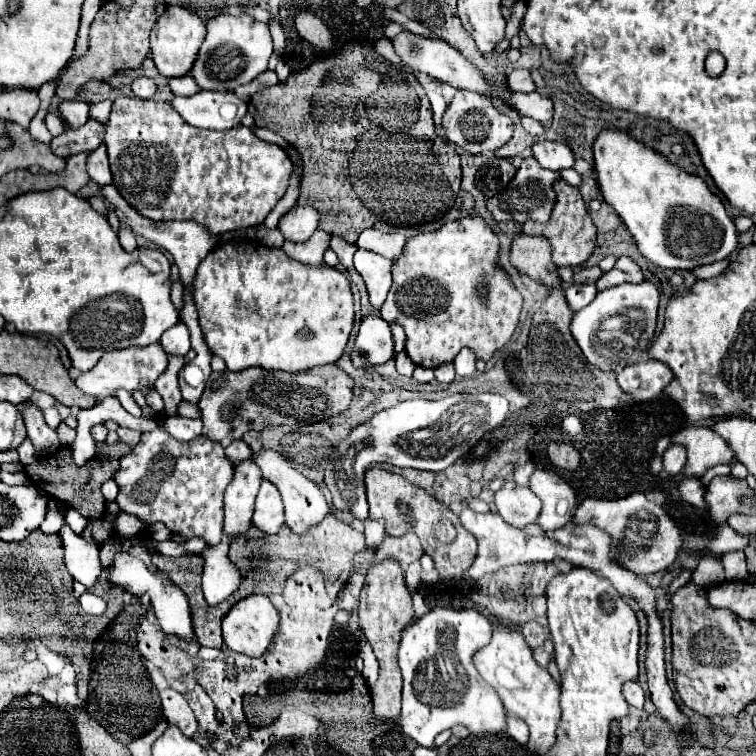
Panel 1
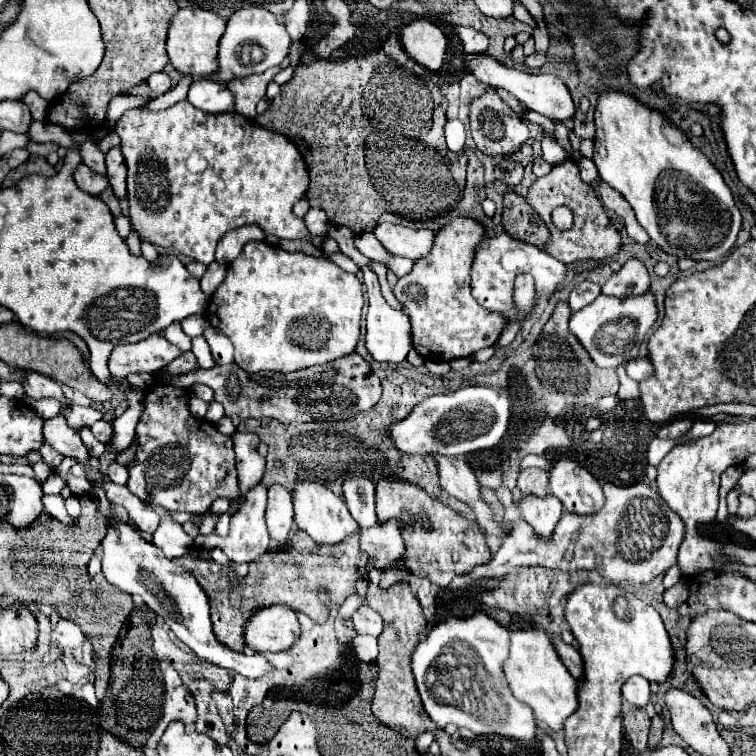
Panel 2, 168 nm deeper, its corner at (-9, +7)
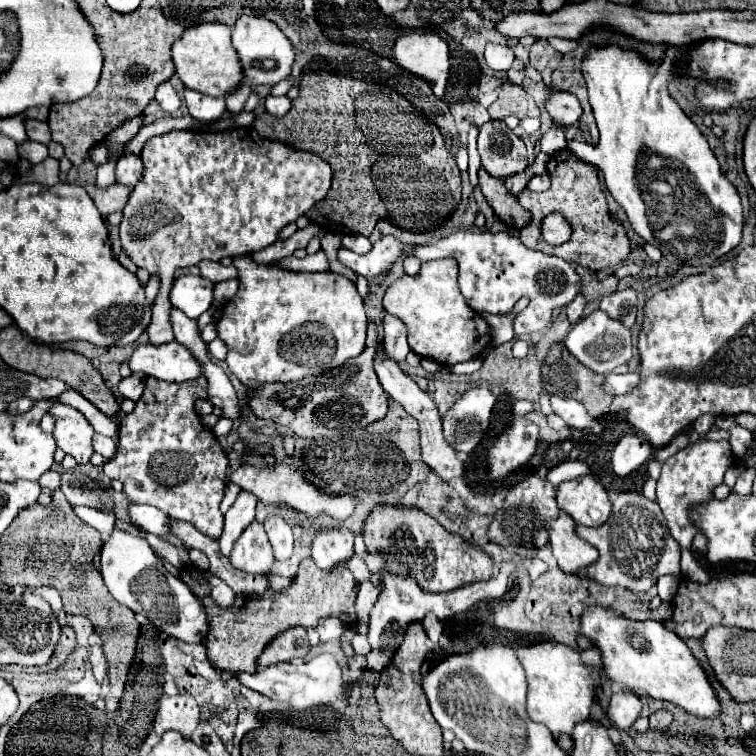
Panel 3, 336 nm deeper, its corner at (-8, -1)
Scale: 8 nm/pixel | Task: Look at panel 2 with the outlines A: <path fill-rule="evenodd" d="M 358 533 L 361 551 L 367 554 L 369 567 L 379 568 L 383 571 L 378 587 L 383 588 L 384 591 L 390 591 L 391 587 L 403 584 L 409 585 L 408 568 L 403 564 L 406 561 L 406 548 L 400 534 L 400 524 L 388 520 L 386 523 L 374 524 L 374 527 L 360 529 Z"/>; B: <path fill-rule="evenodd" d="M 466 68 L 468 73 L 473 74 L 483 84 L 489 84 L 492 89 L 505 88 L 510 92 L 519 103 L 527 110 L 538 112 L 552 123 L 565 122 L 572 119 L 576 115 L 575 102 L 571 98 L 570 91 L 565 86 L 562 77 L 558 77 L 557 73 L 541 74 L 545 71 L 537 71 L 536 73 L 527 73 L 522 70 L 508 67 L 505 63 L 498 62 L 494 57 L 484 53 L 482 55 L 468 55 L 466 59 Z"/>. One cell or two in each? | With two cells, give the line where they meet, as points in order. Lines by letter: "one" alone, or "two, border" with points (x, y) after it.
A: one
B: one

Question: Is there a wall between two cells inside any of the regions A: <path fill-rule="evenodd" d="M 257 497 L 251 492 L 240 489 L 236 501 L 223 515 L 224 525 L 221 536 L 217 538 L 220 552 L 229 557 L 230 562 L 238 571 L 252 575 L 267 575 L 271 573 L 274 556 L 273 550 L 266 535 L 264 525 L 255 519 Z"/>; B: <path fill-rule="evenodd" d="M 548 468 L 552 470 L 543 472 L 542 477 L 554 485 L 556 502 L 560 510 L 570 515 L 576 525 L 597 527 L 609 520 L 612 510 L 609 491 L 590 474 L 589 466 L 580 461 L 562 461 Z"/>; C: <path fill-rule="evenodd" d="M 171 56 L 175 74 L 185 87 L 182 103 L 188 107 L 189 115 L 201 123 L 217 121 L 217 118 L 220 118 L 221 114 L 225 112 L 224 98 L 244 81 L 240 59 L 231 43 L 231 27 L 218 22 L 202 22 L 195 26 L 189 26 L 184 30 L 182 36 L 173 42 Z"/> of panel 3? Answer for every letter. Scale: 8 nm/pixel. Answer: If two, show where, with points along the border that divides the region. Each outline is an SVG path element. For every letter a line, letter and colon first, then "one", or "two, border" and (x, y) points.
A: two, border (255, 519), (234, 540), (228, 554), (229, 556)
B: two, border (589, 474), (579, 475), (562, 481), (555, 487)
C: two, border (185, 88), (191, 88), (208, 95), (223, 98)

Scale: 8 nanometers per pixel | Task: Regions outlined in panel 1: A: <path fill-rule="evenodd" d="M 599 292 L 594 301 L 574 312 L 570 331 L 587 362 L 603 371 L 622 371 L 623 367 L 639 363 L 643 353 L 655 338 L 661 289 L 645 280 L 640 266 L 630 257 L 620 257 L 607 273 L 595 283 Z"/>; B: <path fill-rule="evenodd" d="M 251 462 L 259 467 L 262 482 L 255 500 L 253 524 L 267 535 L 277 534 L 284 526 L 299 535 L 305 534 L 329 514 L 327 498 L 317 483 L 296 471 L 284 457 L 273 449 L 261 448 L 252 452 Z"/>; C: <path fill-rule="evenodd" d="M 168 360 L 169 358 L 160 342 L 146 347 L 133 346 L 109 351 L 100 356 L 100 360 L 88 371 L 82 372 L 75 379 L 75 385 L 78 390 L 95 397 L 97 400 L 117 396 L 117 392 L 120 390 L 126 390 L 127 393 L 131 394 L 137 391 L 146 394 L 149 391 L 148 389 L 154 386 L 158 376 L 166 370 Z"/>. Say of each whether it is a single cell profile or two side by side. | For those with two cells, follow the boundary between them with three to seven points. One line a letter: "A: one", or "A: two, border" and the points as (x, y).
A: two, border (645, 280), (637, 283), (622, 282), (599, 291)
B: two, border (263, 479), (266, 478), (277, 488), (282, 501), (286, 525)
C: one

